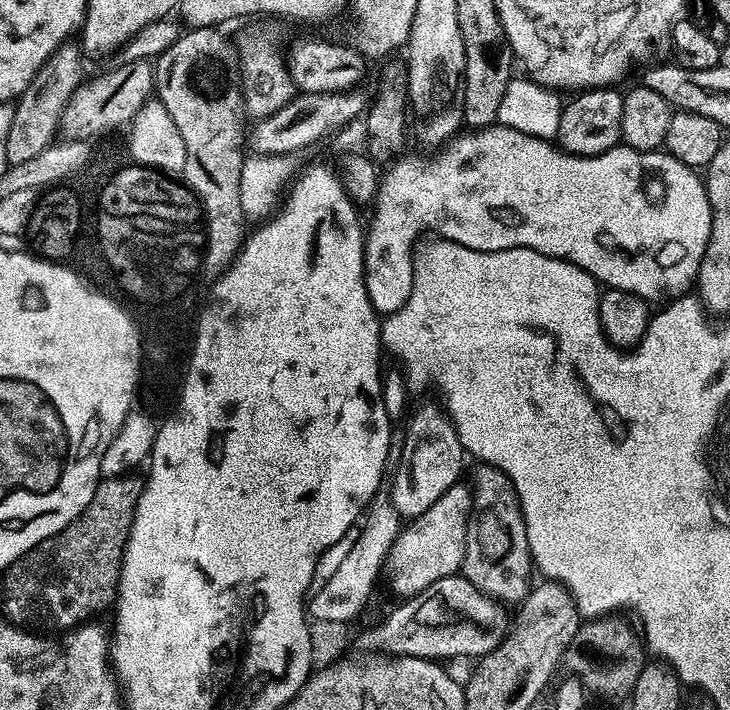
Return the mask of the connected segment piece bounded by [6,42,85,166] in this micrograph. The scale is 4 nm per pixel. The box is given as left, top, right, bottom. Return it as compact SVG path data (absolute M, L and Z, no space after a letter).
M66 42L57 48L56 53L32 80L32 85L15 101L10 134L6 134L6 158L9 165L19 166L38 158L38 154L42 154L57 139L62 114L85 79L84 64L80 61L82 52L74 45Z

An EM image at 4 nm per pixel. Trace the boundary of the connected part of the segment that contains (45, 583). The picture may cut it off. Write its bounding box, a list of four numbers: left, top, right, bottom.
[3,474,144,630]

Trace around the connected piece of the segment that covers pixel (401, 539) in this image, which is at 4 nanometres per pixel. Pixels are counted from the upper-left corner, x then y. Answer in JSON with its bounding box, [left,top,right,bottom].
[387,482,474,598]

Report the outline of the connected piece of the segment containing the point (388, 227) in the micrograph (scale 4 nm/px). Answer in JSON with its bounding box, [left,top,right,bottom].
[364,126,712,316]

